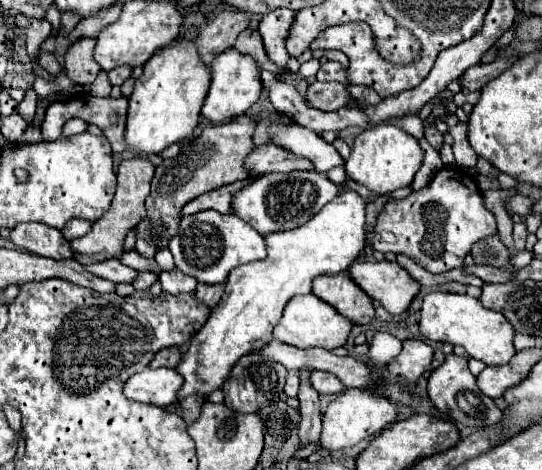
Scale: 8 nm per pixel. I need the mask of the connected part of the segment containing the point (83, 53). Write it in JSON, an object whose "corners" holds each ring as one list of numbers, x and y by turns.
{"corners":[[83,38,83,42,75,42,71,50,65,54,65,72,77,84,91,84,99,74,99,64,93,60,95,40]]}

